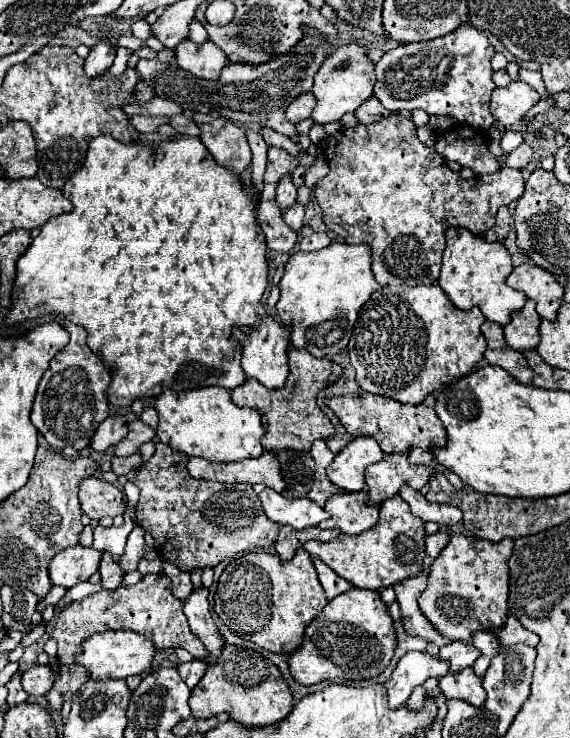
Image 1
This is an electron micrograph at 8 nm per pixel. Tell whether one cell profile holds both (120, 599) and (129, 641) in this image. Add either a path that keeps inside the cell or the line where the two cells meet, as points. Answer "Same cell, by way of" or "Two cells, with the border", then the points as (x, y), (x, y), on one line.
Two cells, with the border (77, 655), (80, 652), (82, 643), (87, 641), (88, 637), (109, 630), (130, 630), (144, 635), (144, 637), (150, 638), (153, 641), (157, 652)

